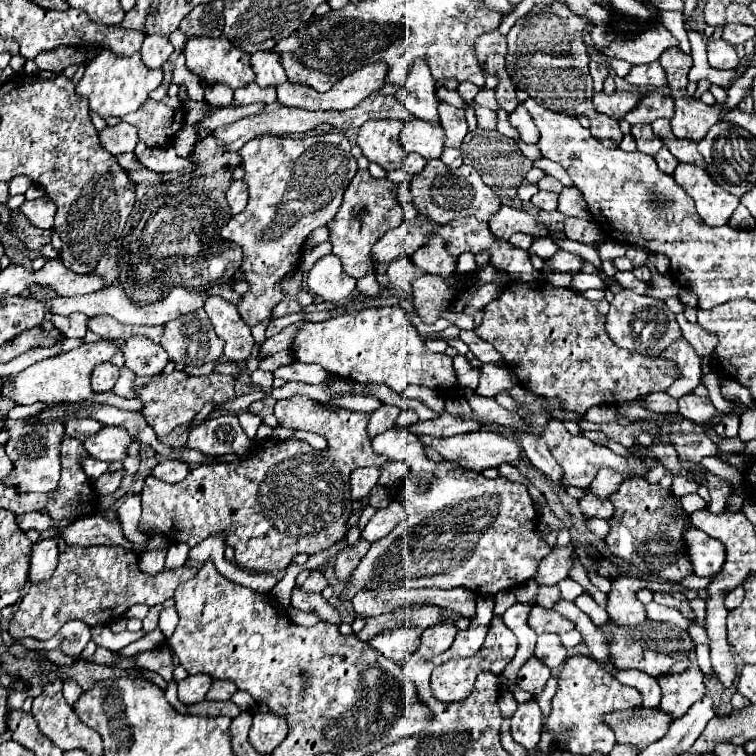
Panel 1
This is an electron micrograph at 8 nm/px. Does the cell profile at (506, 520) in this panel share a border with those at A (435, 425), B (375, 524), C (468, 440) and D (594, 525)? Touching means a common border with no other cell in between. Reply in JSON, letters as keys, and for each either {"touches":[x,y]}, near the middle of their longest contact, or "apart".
{"A":{"touches":[412,432]},"B":{"touches":[395,525]},"C":{"touches":[462,466]},"D":"apart"}

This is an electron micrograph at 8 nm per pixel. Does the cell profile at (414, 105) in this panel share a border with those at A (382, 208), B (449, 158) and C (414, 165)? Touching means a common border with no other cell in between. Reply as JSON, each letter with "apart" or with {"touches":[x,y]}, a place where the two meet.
{"A":"apart","B":"apart","C":"apart"}

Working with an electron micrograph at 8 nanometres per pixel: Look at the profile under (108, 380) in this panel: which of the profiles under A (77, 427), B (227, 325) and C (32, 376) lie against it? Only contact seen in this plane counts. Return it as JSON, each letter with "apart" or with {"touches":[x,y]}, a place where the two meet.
{"A":"apart","B":"apart","C":{"touches":[90,378]}}

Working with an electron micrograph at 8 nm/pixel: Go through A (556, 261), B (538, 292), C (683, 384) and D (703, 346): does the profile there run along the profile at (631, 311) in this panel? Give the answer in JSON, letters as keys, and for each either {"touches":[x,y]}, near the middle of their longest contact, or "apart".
{"A":"apart","B":{"touches":[621,347]},"C":{"touches":[670,346]},"D":{"touches":[678,325]}}

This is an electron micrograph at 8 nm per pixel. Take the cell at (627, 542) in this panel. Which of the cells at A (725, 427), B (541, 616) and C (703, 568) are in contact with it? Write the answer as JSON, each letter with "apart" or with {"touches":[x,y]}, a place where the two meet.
{"A":"apart","B":"apart","C":{"touches":[685,548]}}

